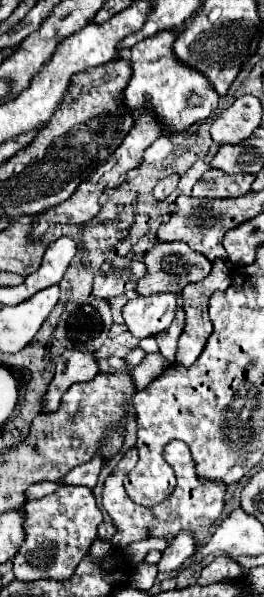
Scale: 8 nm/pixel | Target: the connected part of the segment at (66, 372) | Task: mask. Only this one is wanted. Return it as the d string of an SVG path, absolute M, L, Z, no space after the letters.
M77 348L65 350L57 360L55 378L51 380L51 384L47 388L47 396L43 400L47 410L55 412L63 392L71 384L93 380L97 372L99 372L99 364L97 364L97 358L95 358L93 352L83 352L83 350L77 350Z

